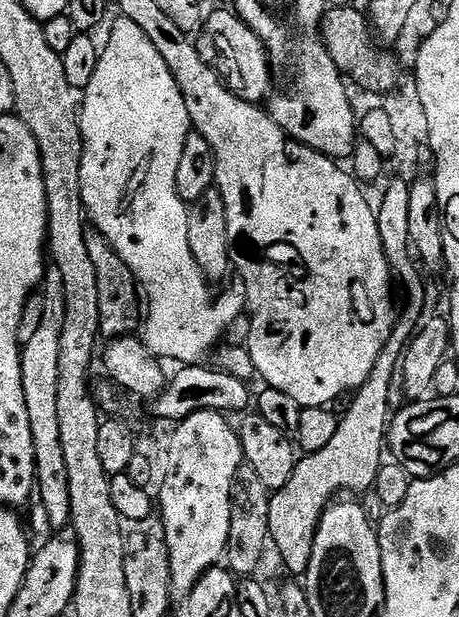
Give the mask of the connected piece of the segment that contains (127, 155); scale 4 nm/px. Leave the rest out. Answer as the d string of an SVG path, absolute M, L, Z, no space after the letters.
M117 18L117 21L113 24L113 29L109 32L109 41L103 44L100 53L101 57L95 66L95 78L91 78L91 82L83 90L85 101L82 104L80 101L79 104L79 123L81 125L81 203L85 206L85 211L92 227L96 231L103 233L107 243L119 254L119 258L123 258L123 262L132 270L133 277L136 278L140 291L143 293L145 303L143 308L143 332L145 328L143 339L145 347L162 361L178 360L178 365L181 366L197 366L204 361L201 359L209 351L209 355L214 351L215 345L224 337L225 327L228 326L228 323L238 317L241 312L246 311L247 301L244 291L241 290L237 290L237 292L221 292L213 300L213 292L209 289L212 288L210 281L206 280L199 270L199 266L195 262L195 254L191 254L191 242L187 242L187 214L189 209L186 201L179 198L179 190L175 186L175 173L179 170L179 158L183 154L183 142L187 142L191 131L187 106L183 102L183 94L179 90L171 70L167 70L167 62L163 62L159 50L155 50L155 46L151 46L151 38L147 38L147 34L143 34L143 30L139 30L139 26L135 26L135 22Z

